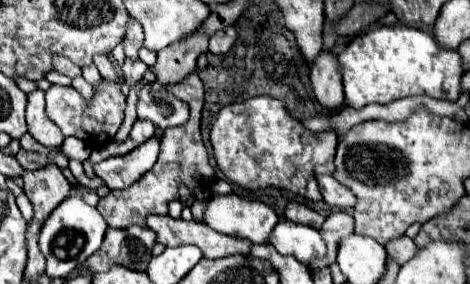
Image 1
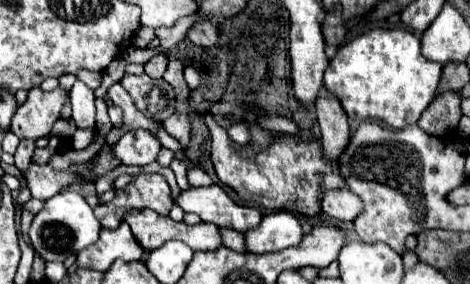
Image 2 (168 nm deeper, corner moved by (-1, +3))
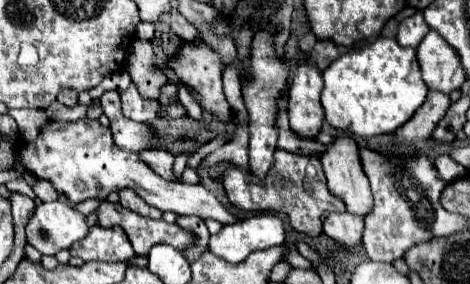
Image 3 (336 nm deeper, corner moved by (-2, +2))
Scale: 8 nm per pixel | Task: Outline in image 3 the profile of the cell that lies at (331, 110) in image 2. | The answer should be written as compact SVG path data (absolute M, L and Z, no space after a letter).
M336 136L320 156L328 190L344 200L346 210L366 216L372 208L370 182L362 172L358 144L350 136Z

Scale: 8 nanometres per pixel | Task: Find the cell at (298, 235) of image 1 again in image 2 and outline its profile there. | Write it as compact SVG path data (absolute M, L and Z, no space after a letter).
M277 211L263 215L263 221L255 229L245 231L243 237L247 253L267 253L299 245L303 229L293 213Z

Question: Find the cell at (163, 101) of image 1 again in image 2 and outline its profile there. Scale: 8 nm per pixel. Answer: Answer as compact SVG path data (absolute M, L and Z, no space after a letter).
M145 73L139 77L125 75L121 85L143 115L161 123L171 117L171 113L175 113L175 93L163 79L151 79Z

